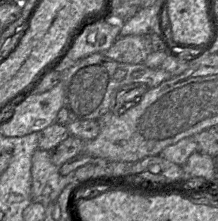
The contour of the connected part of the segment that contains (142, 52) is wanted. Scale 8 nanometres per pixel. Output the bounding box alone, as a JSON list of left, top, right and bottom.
[104,35,152,64]

